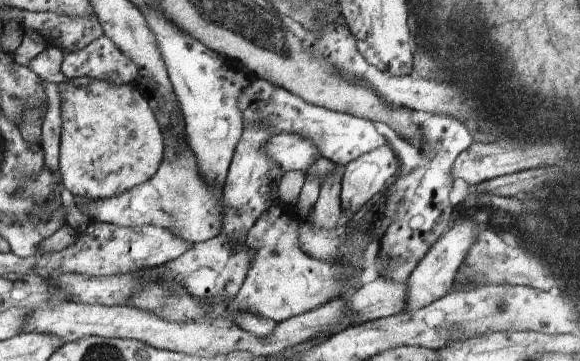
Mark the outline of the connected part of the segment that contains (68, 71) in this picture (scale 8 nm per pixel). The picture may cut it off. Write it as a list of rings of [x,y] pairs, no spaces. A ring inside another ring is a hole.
[[[105,34],[83,49],[64,53],[61,71],[67,80],[84,78],[116,84],[133,84],[138,77],[137,65]]]

